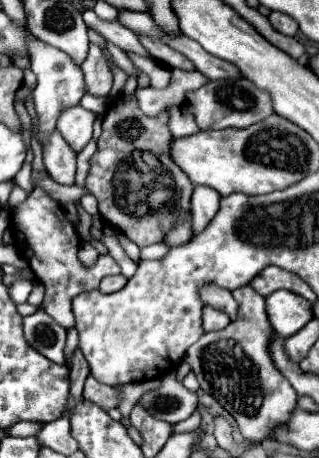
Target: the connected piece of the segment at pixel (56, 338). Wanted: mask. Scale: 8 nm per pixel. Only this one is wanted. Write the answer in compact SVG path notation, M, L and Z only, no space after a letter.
M43 310L25 316L23 332L31 348L35 348L39 354L43 354L55 364L65 364L63 348L65 348L67 332L55 320L51 320L51 316L47 316Z

